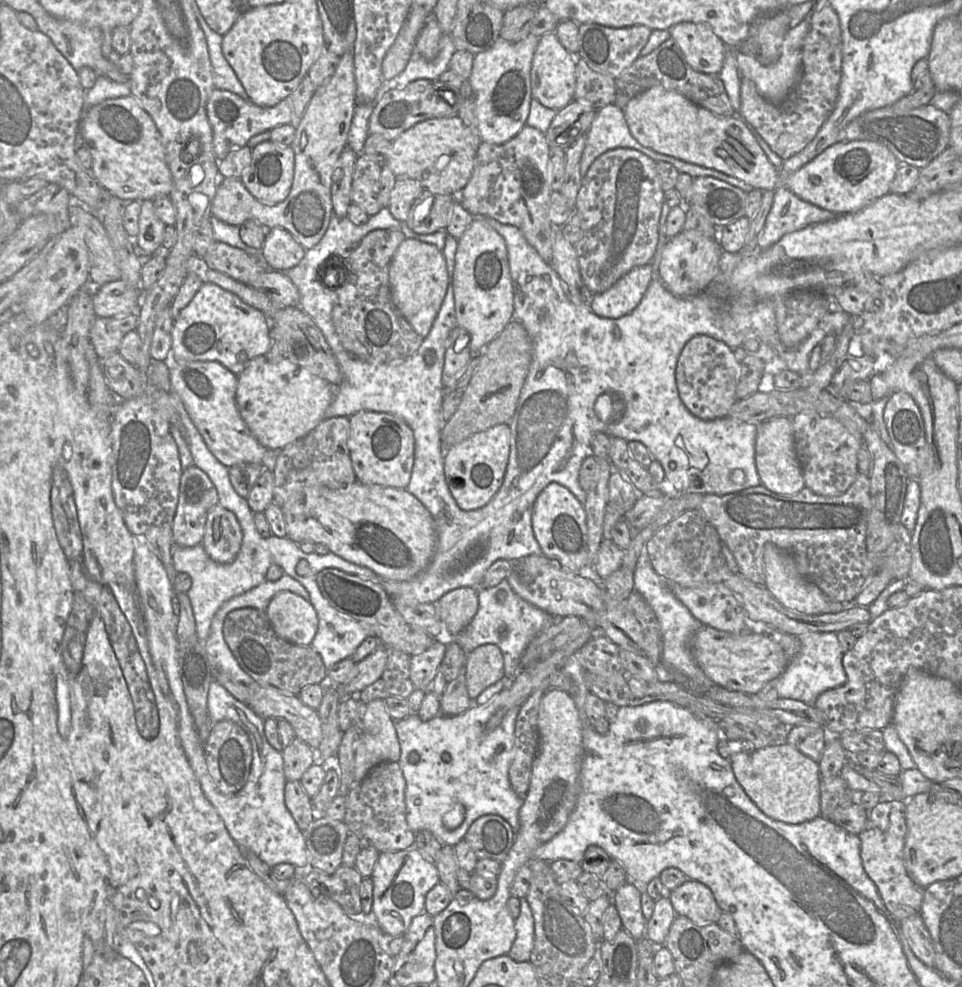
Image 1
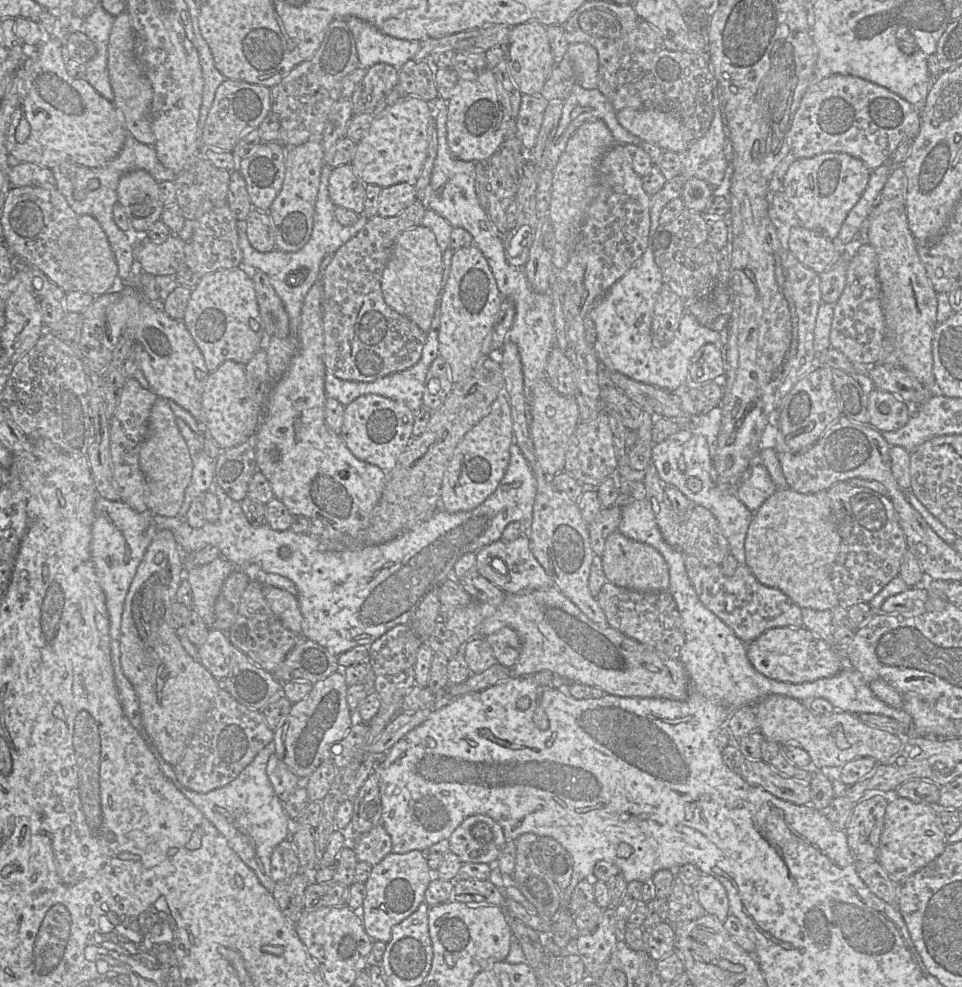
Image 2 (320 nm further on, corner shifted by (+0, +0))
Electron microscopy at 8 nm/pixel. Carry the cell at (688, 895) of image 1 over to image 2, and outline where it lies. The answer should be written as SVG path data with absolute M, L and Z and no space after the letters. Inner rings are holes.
M702 874L693 886L704 913L724 922L731 913L729 899L723 884L710 874Z

